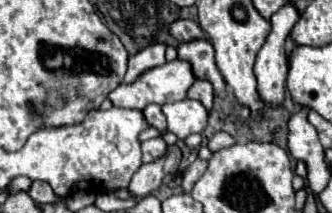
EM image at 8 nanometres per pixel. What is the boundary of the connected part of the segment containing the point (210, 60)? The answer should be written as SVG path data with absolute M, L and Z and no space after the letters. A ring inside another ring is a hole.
M198 39L192 43L182 43L178 47L178 59L188 61L192 65L192 73L196 79L206 79L212 83L218 95L224 95L224 79L214 61L214 47L208 39Z

